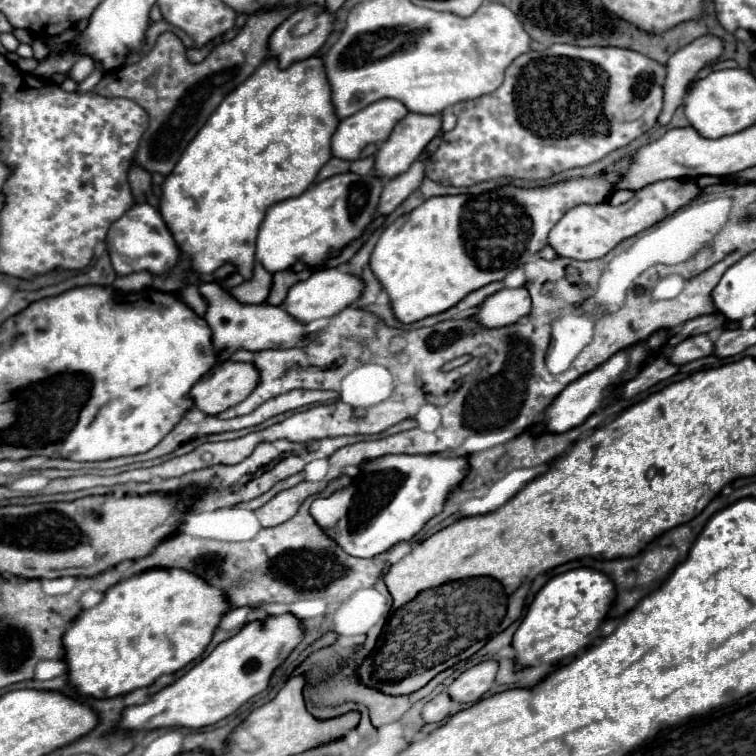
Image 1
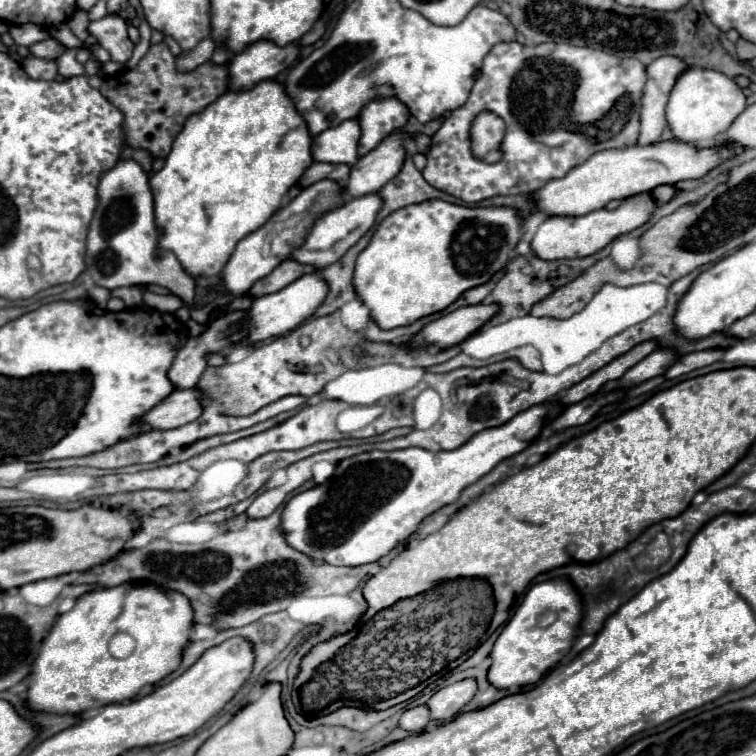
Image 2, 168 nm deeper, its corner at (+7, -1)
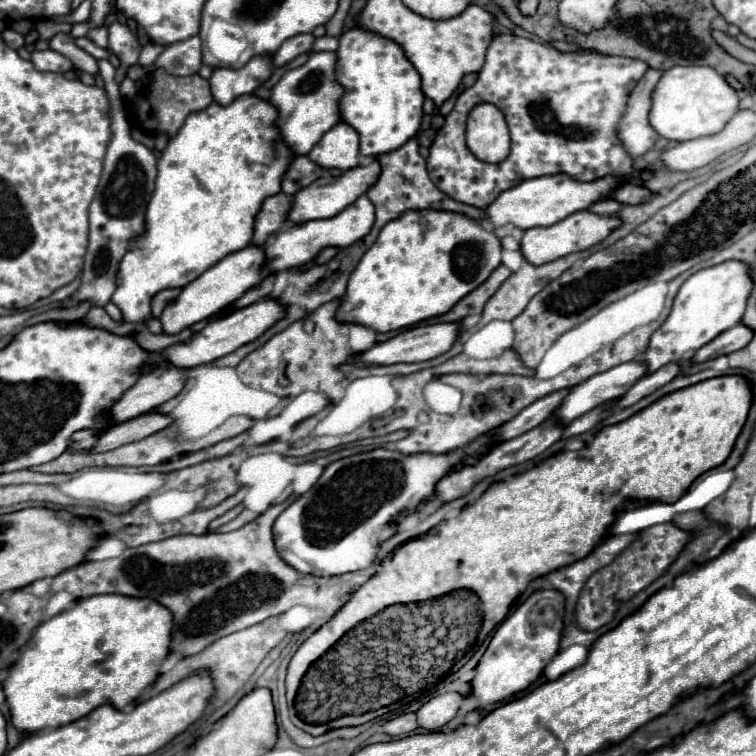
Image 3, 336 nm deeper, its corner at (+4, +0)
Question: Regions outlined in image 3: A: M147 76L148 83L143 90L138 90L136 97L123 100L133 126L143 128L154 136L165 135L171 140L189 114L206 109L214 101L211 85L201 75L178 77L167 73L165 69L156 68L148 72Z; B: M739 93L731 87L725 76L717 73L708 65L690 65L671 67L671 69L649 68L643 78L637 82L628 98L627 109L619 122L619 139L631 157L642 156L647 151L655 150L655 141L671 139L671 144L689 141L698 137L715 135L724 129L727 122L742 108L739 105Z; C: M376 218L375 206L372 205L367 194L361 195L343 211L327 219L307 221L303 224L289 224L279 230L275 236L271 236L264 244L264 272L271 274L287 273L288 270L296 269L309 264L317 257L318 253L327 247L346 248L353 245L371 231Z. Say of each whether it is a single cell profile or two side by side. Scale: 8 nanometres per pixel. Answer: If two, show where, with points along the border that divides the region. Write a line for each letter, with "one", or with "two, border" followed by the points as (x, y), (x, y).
A: one
B: two, border (664, 70), (652, 91), (648, 115), (651, 126), (660, 138)
C: one

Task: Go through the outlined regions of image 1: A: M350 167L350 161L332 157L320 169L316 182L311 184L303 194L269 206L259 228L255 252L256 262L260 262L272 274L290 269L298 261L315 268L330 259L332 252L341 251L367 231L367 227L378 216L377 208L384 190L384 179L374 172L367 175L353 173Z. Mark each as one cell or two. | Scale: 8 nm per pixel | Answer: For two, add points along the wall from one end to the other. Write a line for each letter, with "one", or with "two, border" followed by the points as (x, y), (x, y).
A: two, border (349, 171), (332, 174), (316, 182)

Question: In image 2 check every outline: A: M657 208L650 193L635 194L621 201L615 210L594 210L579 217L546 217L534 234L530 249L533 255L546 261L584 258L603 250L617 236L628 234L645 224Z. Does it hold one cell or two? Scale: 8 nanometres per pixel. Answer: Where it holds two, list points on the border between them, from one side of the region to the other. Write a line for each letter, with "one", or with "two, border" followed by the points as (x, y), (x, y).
A: one

